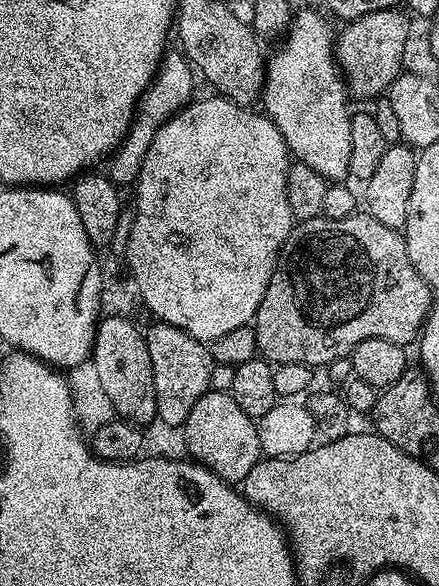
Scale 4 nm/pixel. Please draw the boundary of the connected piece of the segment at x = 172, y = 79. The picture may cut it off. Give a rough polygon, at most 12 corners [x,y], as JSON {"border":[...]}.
{"border":[[165,50],[106,175],[135,184],[158,129],[193,102],[194,68]]}

